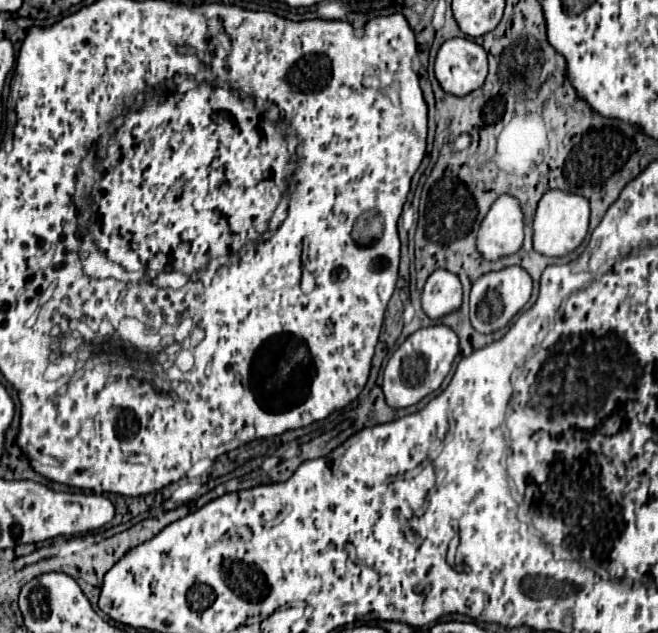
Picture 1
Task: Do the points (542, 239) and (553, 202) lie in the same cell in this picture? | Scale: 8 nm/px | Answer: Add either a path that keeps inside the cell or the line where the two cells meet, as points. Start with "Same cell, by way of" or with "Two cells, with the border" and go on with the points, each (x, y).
Same cell, by way of (553, 221)

